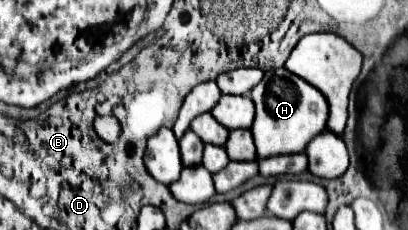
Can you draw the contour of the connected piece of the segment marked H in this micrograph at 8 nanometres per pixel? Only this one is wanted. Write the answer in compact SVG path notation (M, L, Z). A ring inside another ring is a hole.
M285 67L275 69L273 75L265 77L257 87L253 87L251 99L257 109L251 131L257 143L259 159L281 153L303 153L309 141L327 129L329 103L325 95L305 79L289 73Z

